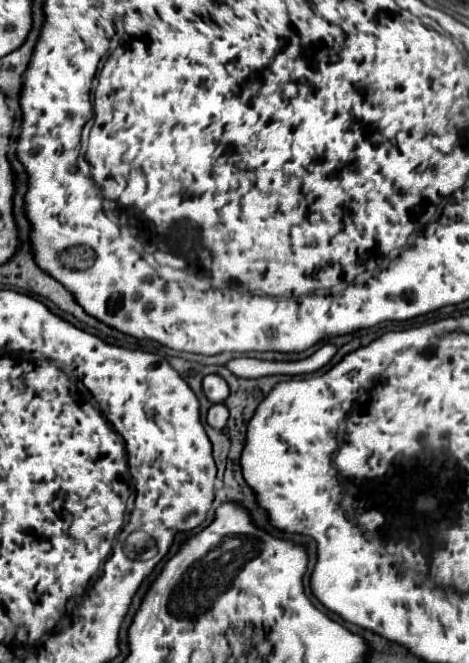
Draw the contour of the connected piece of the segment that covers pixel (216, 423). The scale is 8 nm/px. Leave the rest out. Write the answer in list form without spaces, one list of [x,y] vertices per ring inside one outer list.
[[[223,403],[211,405],[211,409],[209,409],[209,413],[207,413],[207,423],[209,423],[211,427],[223,429],[225,423],[227,423],[227,419],[229,419],[229,411],[227,411],[227,407],[225,407]]]

